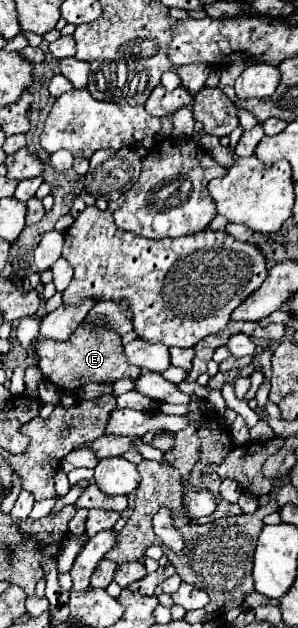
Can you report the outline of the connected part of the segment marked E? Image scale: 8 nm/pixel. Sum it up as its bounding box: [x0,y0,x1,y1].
[39,325,141,391]

